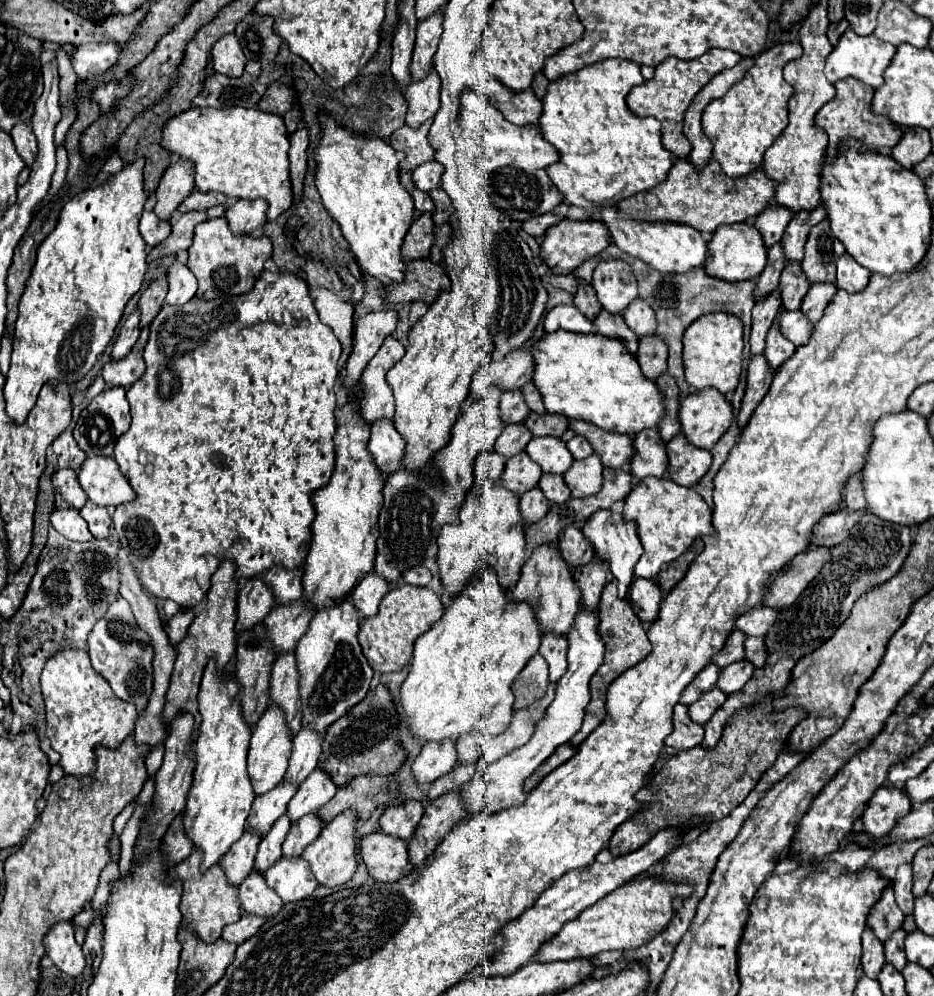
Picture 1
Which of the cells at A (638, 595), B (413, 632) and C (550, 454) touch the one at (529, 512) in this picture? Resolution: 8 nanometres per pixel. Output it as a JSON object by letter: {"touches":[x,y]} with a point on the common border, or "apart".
{"A":"apart","B":"apart","C":"apart"}

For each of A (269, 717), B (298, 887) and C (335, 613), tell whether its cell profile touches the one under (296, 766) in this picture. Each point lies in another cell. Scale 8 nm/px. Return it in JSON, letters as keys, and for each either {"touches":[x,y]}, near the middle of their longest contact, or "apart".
{"A":{"touches":[288,758]},"B":"apart","C":{"touches":[312,729]}}

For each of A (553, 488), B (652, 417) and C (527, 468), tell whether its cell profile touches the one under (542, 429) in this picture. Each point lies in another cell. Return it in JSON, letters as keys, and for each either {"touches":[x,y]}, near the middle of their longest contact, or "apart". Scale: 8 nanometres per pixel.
{"A":"apart","B":{"touches":[558,414]},"C":"apart"}

